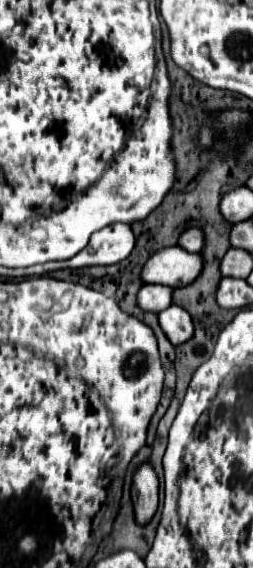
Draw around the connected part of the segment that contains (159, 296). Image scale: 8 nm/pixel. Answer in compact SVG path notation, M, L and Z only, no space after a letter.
M144 285L138 291L136 301L144 311L160 313L166 305L172 305L172 293L174 293L174 289L166 287L166 285Z

